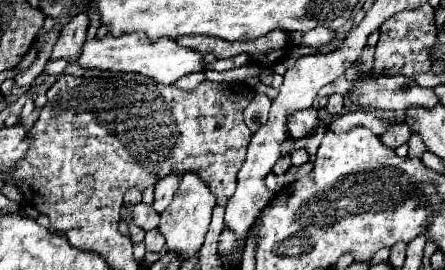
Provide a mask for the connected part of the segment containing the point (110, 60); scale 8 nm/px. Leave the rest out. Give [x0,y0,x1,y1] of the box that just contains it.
[78,31,206,85]

